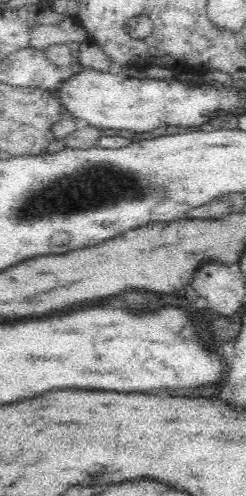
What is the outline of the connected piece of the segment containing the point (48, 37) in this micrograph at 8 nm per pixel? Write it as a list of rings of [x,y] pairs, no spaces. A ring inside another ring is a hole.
[[[66,16],[63,22],[56,25],[37,24],[29,30],[28,44],[41,52],[45,52],[54,44],[70,44],[88,39],[87,31],[76,20]]]

